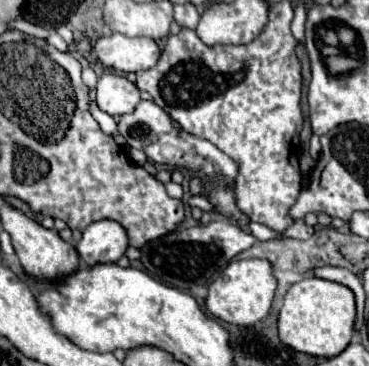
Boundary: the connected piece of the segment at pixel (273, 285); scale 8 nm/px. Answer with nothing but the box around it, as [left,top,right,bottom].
[205,259,277,327]

